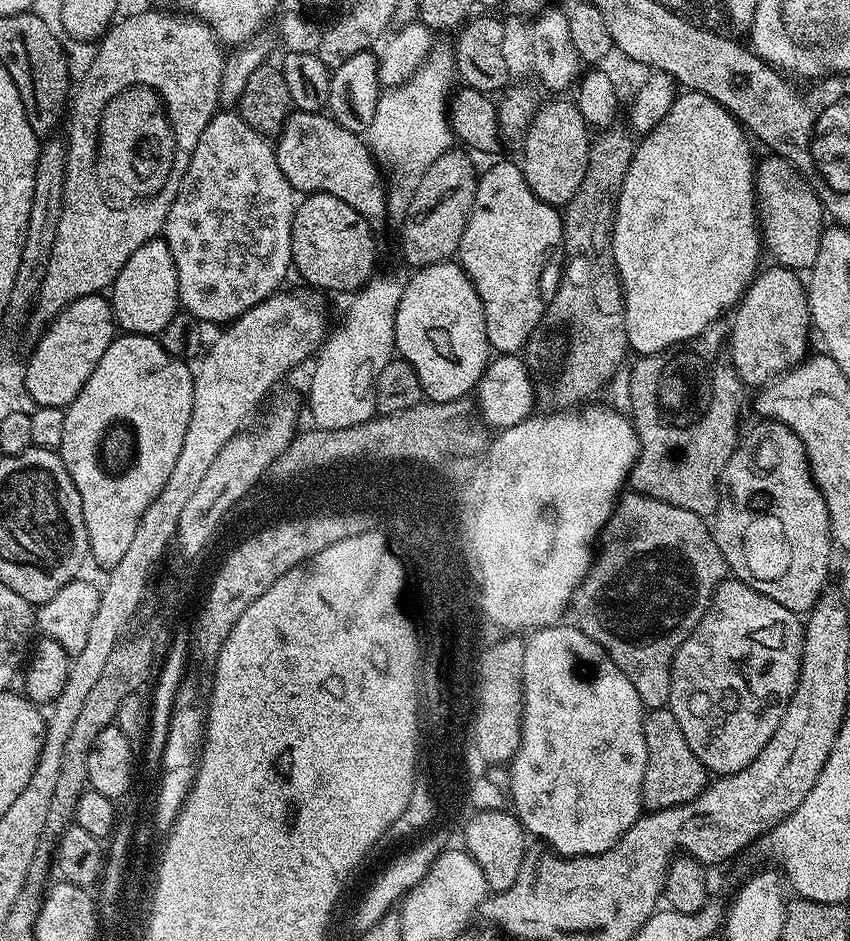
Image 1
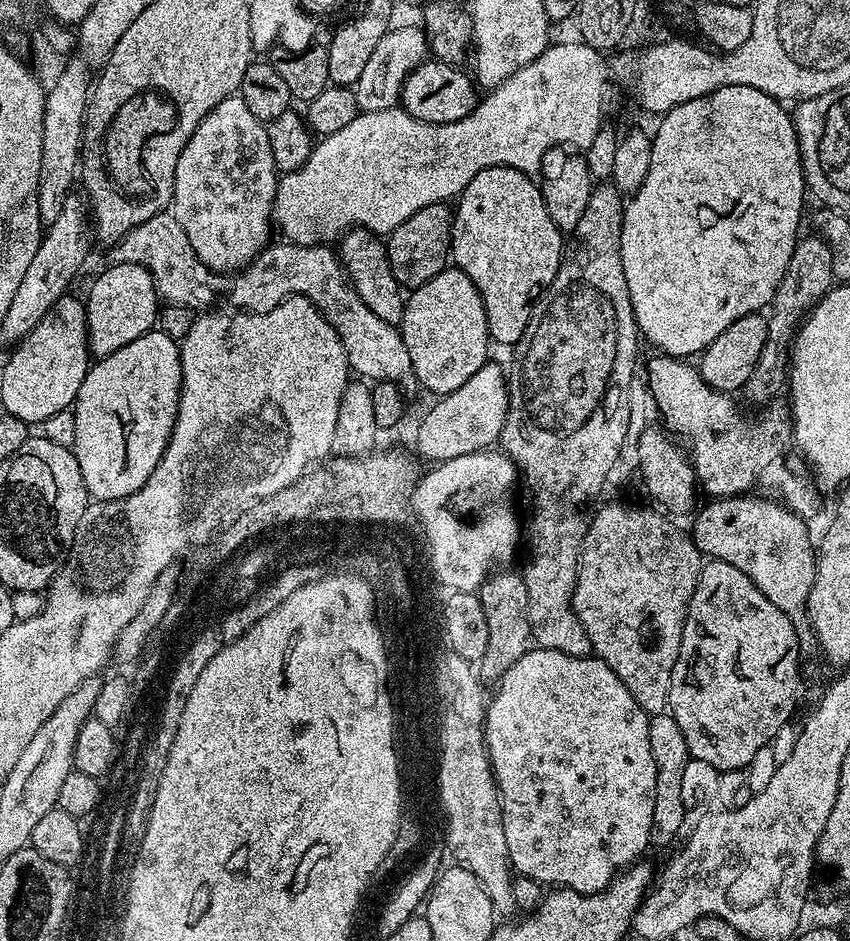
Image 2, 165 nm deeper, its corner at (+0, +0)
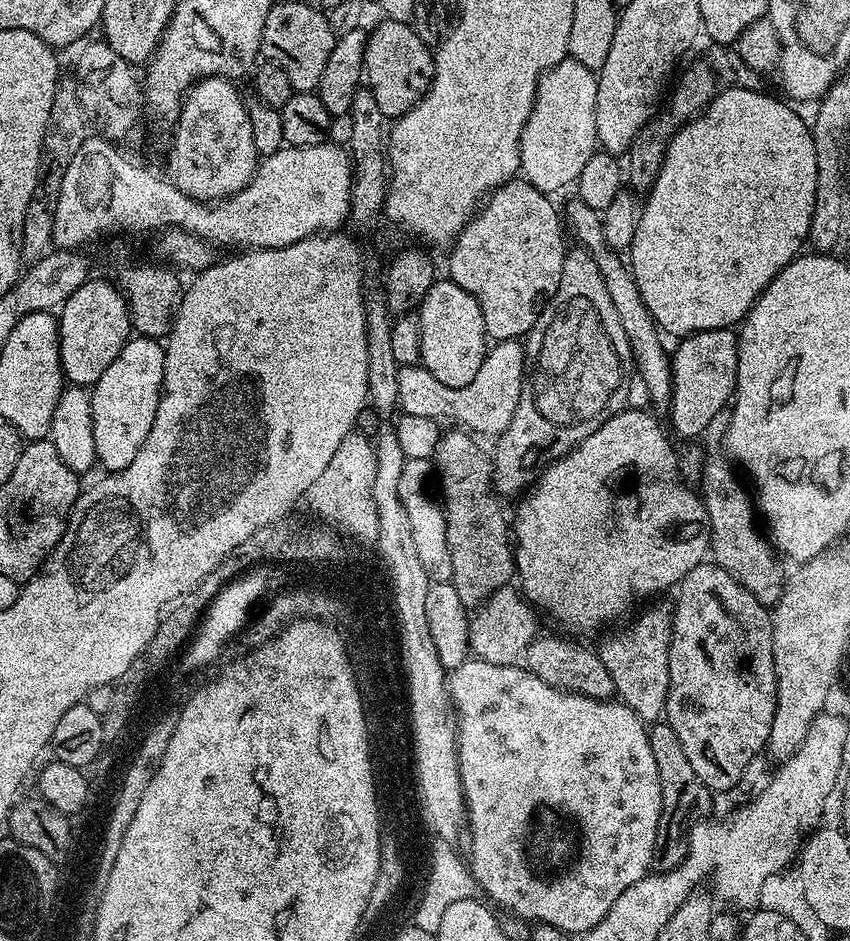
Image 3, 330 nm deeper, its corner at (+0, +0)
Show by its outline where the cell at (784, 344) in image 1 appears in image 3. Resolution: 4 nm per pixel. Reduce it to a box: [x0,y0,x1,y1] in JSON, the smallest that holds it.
[670,327,740,437]

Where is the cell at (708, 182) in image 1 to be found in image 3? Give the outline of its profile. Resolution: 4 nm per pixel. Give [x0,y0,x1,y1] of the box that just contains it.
[630,88,818,338]

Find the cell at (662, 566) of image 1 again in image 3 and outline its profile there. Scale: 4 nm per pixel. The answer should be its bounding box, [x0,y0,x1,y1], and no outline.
[597,607,672,722]

